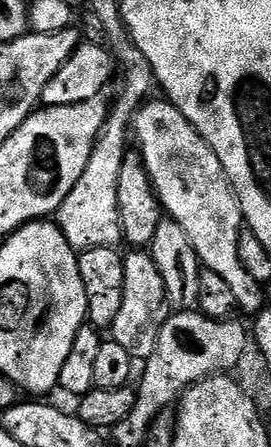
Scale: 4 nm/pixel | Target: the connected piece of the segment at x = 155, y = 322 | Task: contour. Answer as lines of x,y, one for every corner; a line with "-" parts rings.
135,248
123,259
125,268
125,288
121,312
117,312
117,320
109,328
110,337
133,360
146,360
153,356
157,348
157,336
161,336
161,328
165,328
167,319
173,313
173,307
167,300
165,280
161,280
161,272
157,272
157,264
151,259
150,253
143,248

